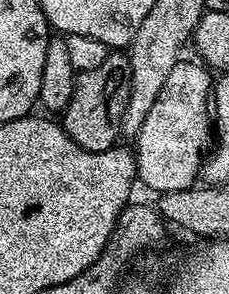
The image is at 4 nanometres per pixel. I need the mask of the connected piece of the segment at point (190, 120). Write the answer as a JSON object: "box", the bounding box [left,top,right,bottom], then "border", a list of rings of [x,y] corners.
{"box":[133,62,213,194],"border":[[[180,62],[169,70],[169,78],[165,78],[165,86],[161,86],[161,94],[157,94],[157,102],[153,102],[145,126],[141,126],[133,144],[138,183],[152,188],[155,194],[196,187],[205,157],[213,144],[213,116],[209,111],[213,100],[213,76],[202,63],[194,63]]]}

